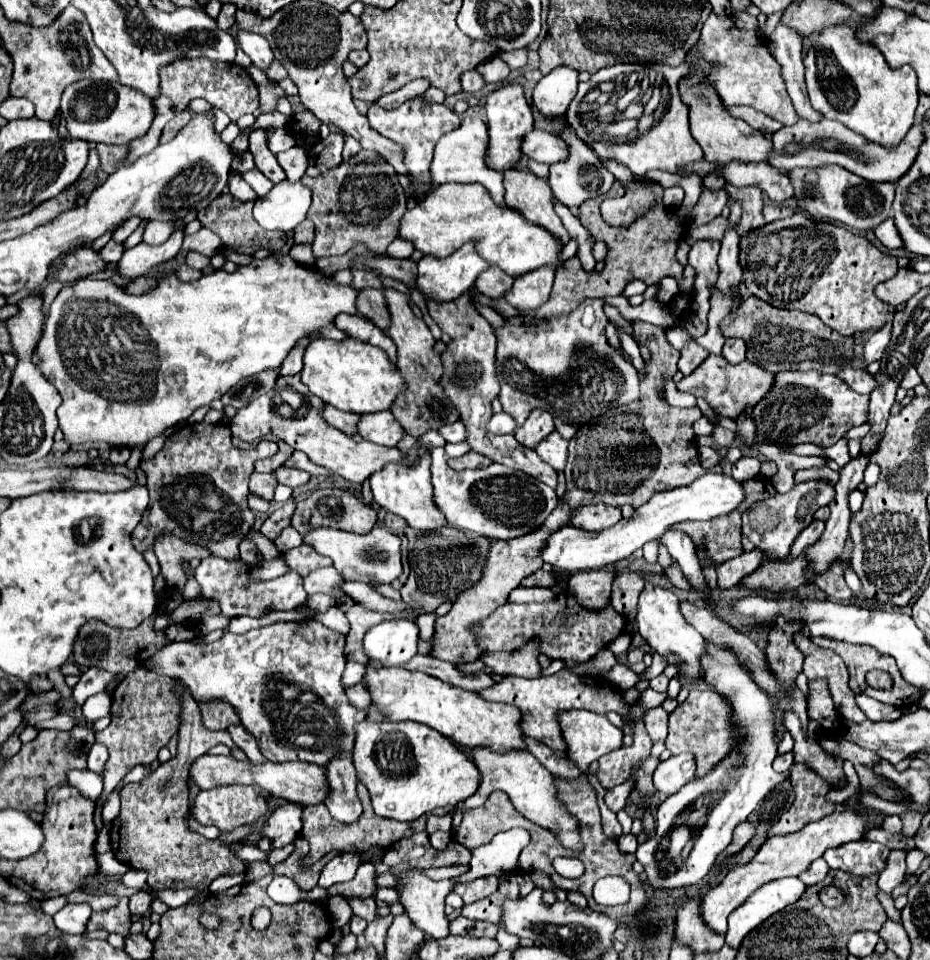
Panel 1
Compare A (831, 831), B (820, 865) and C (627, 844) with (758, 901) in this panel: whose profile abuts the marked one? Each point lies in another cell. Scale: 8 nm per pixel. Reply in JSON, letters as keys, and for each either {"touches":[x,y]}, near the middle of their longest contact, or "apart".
{"A":{"touches":[752,894]},"B":{"touches":[801,881]},"C":"apart"}

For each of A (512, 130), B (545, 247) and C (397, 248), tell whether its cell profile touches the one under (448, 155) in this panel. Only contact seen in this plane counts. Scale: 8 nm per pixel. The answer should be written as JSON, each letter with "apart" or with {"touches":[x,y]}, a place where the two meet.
{"A":{"touches":[485,151]},"B":{"touches":[471,183]},"C":"apart"}

